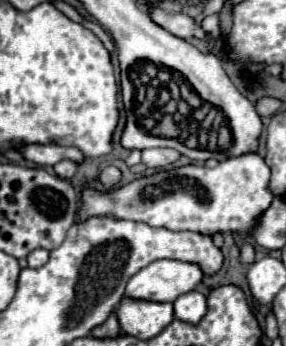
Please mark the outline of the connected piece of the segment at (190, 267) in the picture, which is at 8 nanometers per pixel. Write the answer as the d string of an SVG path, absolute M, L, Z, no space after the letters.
M158 259L138 271L126 285L126 295L132 299L146 299L146 301L174 301L182 293L194 291L204 279L202 267L198 263L182 263L178 259Z

